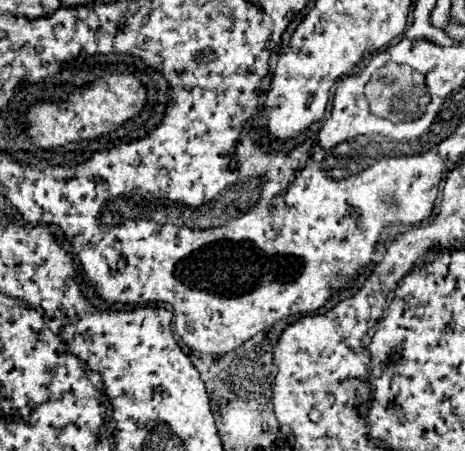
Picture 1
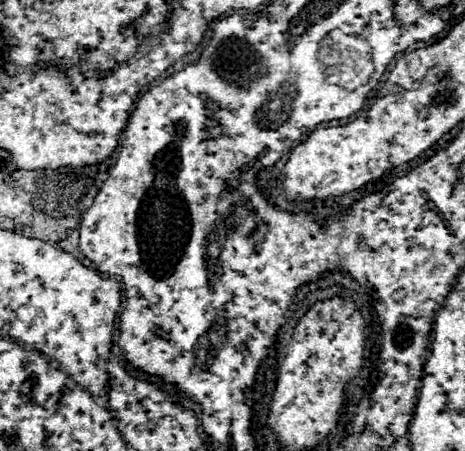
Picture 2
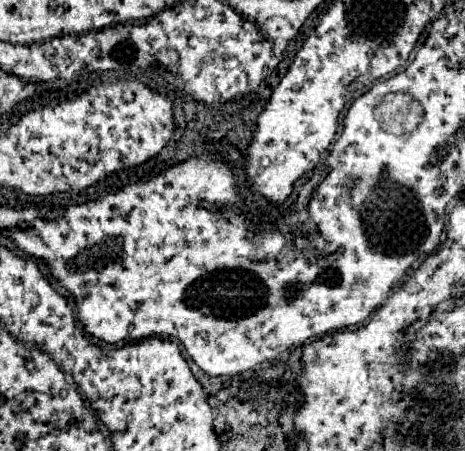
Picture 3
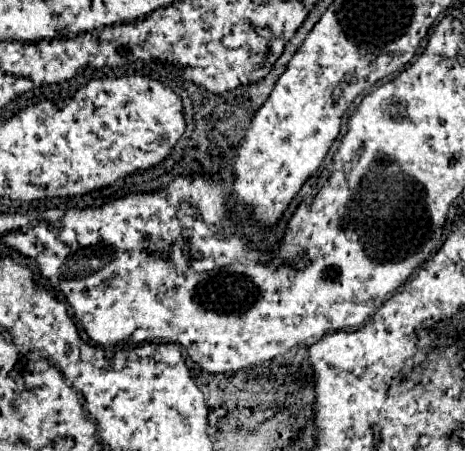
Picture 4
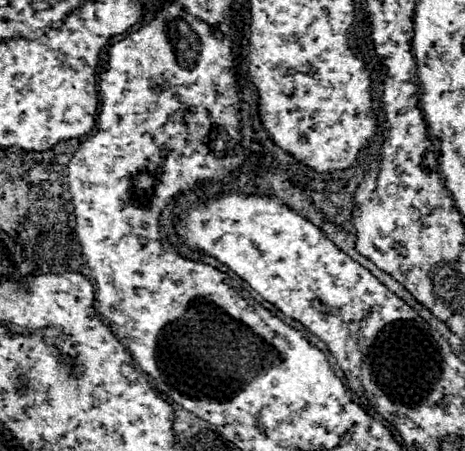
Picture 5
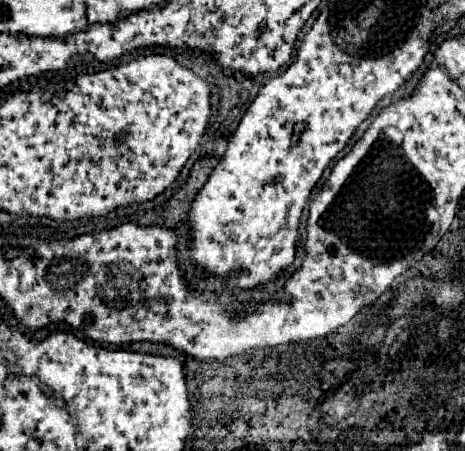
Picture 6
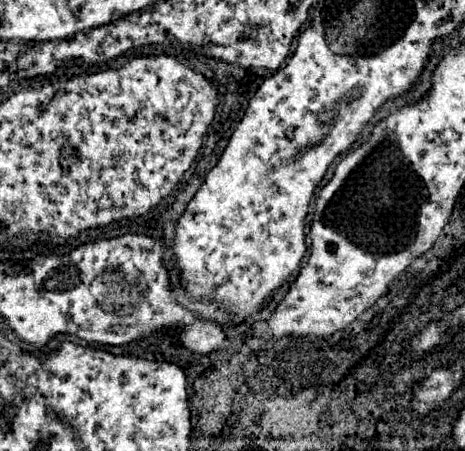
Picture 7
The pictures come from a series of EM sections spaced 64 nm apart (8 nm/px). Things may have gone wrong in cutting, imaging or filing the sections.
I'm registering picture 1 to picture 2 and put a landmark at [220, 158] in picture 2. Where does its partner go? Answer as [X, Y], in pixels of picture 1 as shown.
[294, 213]

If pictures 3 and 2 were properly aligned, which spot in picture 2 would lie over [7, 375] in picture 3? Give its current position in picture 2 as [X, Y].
[78, 448]

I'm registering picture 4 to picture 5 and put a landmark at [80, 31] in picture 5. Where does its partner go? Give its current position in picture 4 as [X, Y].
[77, 370]

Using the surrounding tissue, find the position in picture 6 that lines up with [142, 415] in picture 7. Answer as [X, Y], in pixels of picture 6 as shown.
[138, 412]

